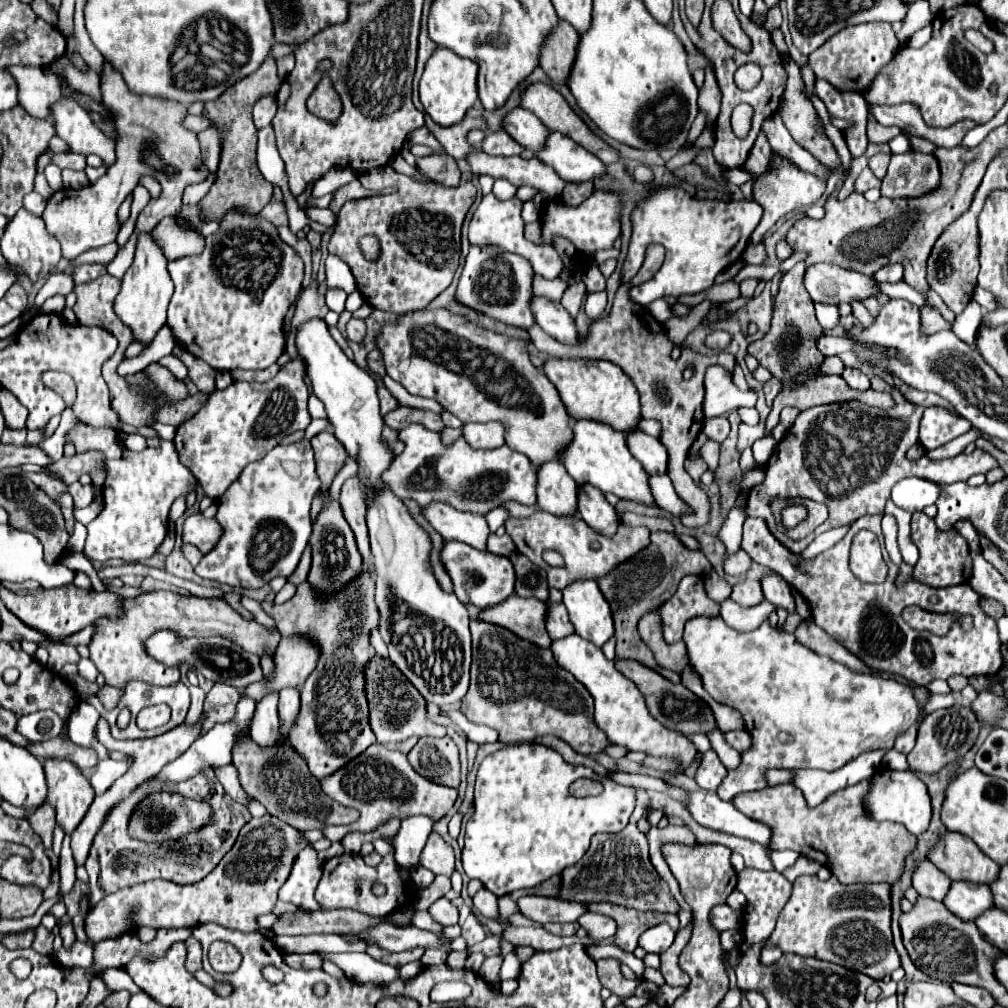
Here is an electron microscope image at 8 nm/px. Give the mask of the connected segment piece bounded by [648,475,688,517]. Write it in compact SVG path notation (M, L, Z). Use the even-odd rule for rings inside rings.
M668 475L649 476L648 483L650 483L650 491L652 491L652 497L658 503L658 507L664 507L666 511L670 511L676 517L680 517L680 513L684 513L684 509L688 509L686 505L682 505L682 499L676 495Z

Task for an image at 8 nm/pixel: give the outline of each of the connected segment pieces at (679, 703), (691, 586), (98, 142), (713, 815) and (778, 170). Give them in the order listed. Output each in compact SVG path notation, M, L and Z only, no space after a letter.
M614 659L614 665L624 677L628 677L640 689L640 693L646 699L648 711L664 727L672 731L682 731L682 733L708 733L716 729L716 721L714 721L710 707L704 701L700 701L692 691L688 691L684 685L674 685L672 681L664 679L660 673L648 669L646 665L640 665L638 661L616 661Z
M690 575L680 581L676 595L666 601L658 611L662 615L666 643L676 643L682 639L684 623L688 619L696 615L714 617L720 613L720 607L716 601L708 599L704 591L704 579L698 575Z
M64 97L52 105L52 117L54 117L56 135L62 137L72 151L82 155L94 153L102 157L108 167L116 161L116 155L114 155L116 139L106 137L96 127L88 111L84 111L80 105Z
M686 791L686 811L692 819L708 829L738 835L762 845L770 843L770 829L754 819L742 815L730 801L722 801L716 793Z
M772 153L770 157L770 163L768 163L768 169L754 179L754 199L756 203L764 209L764 215L758 223L758 227L752 231L752 237L750 241L752 243L762 243L762 237L764 233L786 213L792 213L794 209L802 209L802 207L808 207L812 203L816 203L822 193L826 189L826 181L816 177L816 175L810 175L806 171L802 171L792 159L788 157L780 157L778 153Z

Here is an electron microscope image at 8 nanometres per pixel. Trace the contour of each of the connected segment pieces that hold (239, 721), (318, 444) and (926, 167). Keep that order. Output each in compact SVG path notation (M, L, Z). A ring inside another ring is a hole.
M242 695L240 701L238 701L238 705L236 705L236 715L232 717L232 721L214 725L204 737L200 737L198 741L194 741L192 747L190 747L184 755L180 755L176 761L168 763L168 765L158 773L158 777L160 777L160 779L168 779L168 781L184 781L184 779L194 777L194 775L200 773L200 771L206 771L206 769L214 769L214 767L232 763L232 747L234 747L234 743L236 743L236 733L240 733L240 731L244 731L244 729L250 727L254 709L256 709L256 701L252 701L252 697L244 697L244 695Z
M328 429L324 433L318 433L316 437L312 437L310 443L316 453L316 471L322 479L320 495L322 495L322 499L326 499L332 479L336 477L336 473L342 469L342 465L346 461L346 453L344 453L344 447L340 445L340 441L336 441L336 437L332 437L332 431L328 431Z
M908 151L892 155L890 167L882 179L884 197L912 199L932 193L940 185L940 169L934 155Z

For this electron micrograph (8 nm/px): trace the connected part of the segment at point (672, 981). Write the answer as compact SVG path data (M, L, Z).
M690 925L686 927L686 929L682 929L682 931L678 931L678 935L676 935L676 941L672 943L672 947L668 949L668 951L664 951L664 953L660 953L660 959L662 959L662 965L660 965L660 971L662 971L662 975L664 975L664 979L666 979L666 983L668 985L672 985L672 987L686 987L690 981L688 981L688 975L680 969L680 965L678 965L678 955L680 955L680 951L684 949L684 945L688 943L688 939L690 939Z

